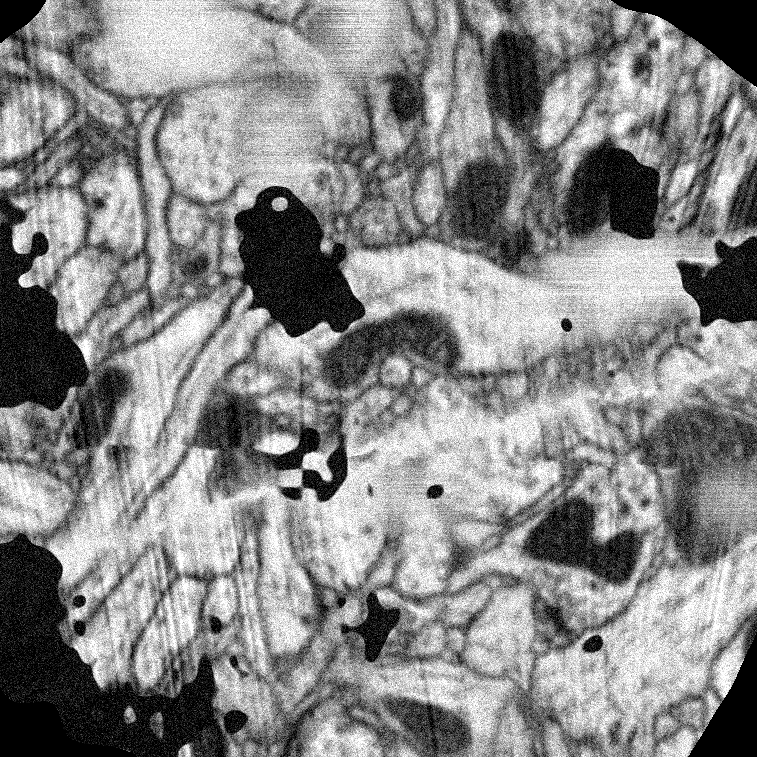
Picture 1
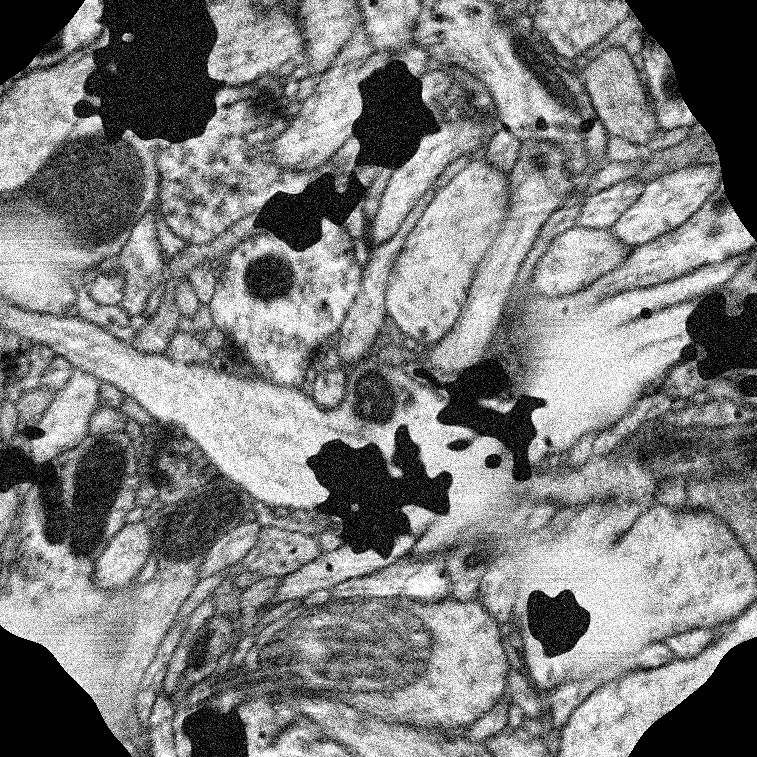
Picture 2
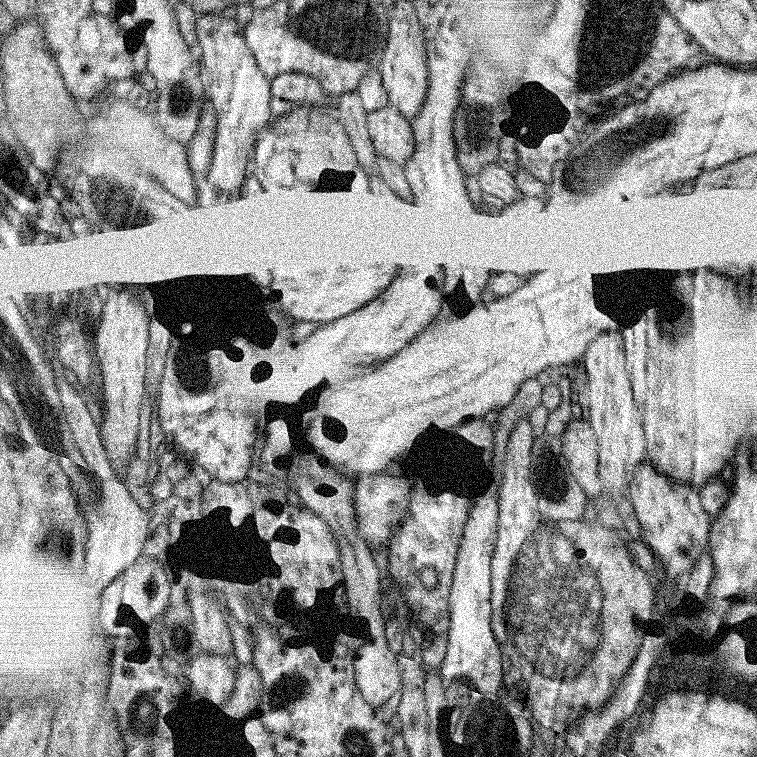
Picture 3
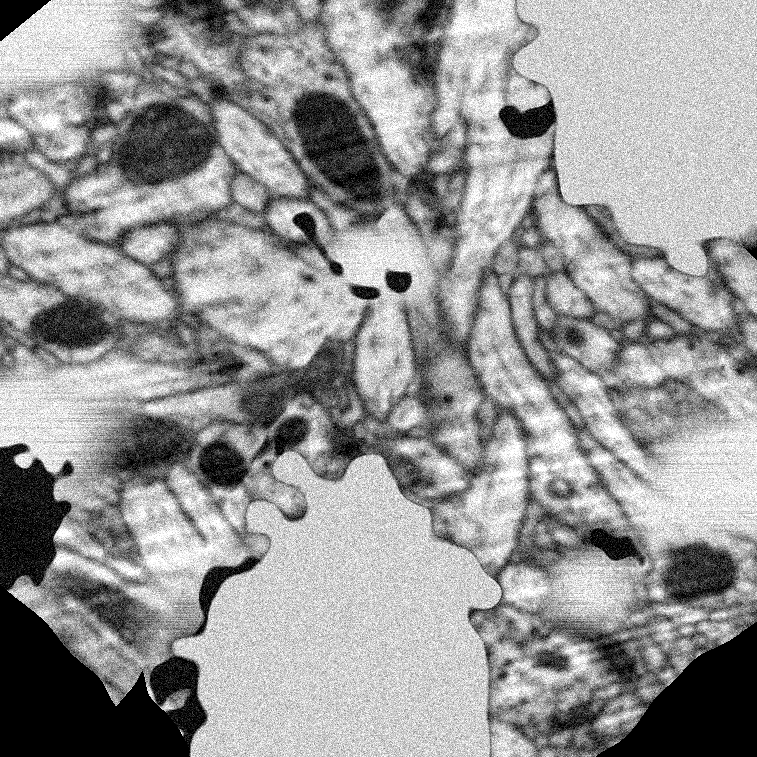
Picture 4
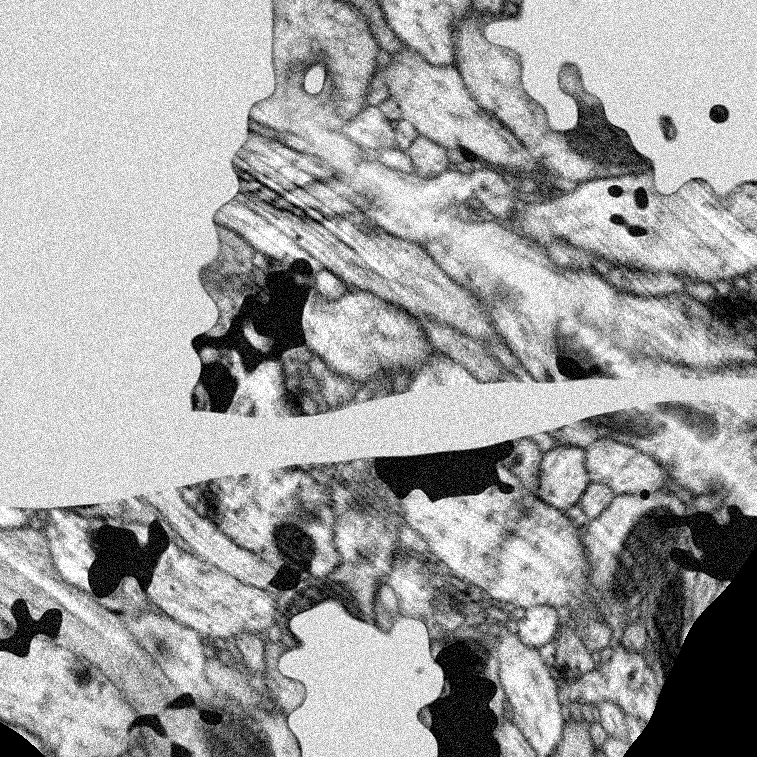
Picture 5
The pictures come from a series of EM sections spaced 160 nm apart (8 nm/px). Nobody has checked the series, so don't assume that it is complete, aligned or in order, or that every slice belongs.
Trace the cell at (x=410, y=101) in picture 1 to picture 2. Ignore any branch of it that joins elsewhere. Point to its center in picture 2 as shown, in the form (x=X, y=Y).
(x=211, y=638)

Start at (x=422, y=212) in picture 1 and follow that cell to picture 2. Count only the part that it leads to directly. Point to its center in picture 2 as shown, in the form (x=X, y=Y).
(x=229, y=549)

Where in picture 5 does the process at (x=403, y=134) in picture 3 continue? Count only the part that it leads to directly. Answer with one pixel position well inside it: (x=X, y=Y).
(x=561, y=467)

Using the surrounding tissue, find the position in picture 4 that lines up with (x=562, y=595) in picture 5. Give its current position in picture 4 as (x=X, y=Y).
(x=161, y=222)

